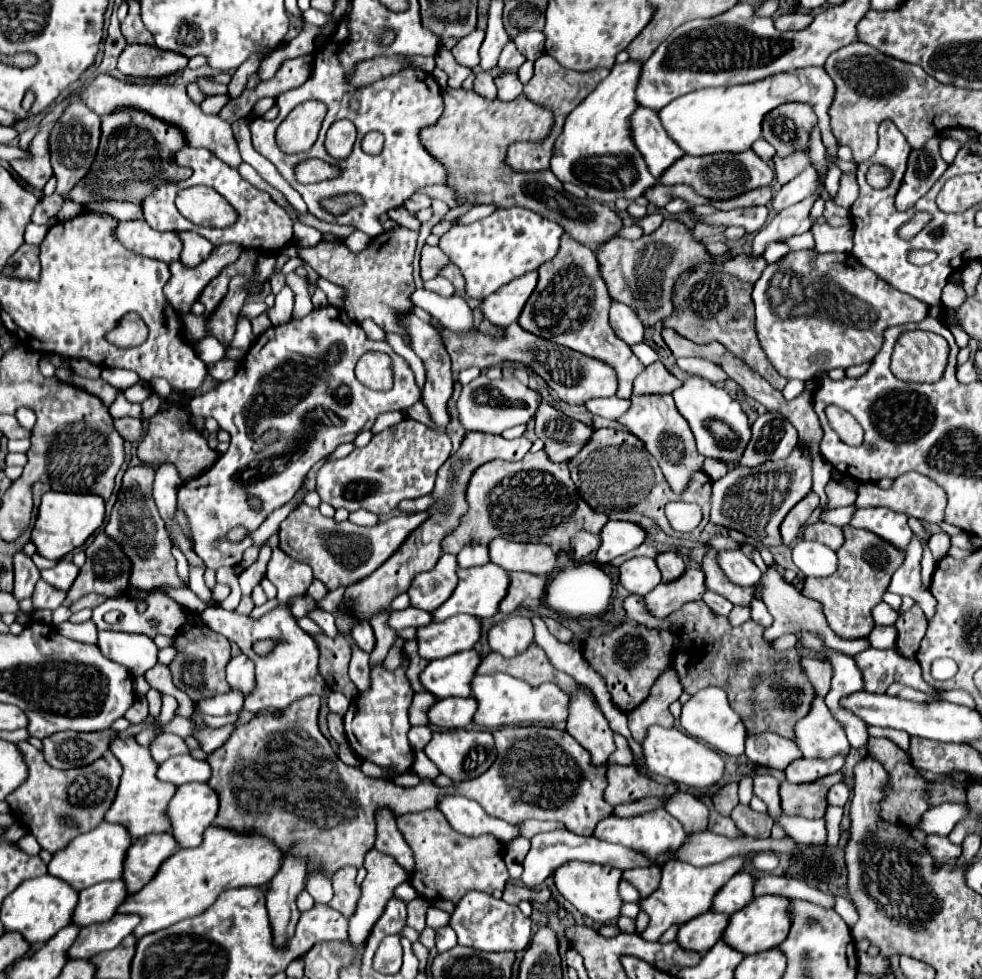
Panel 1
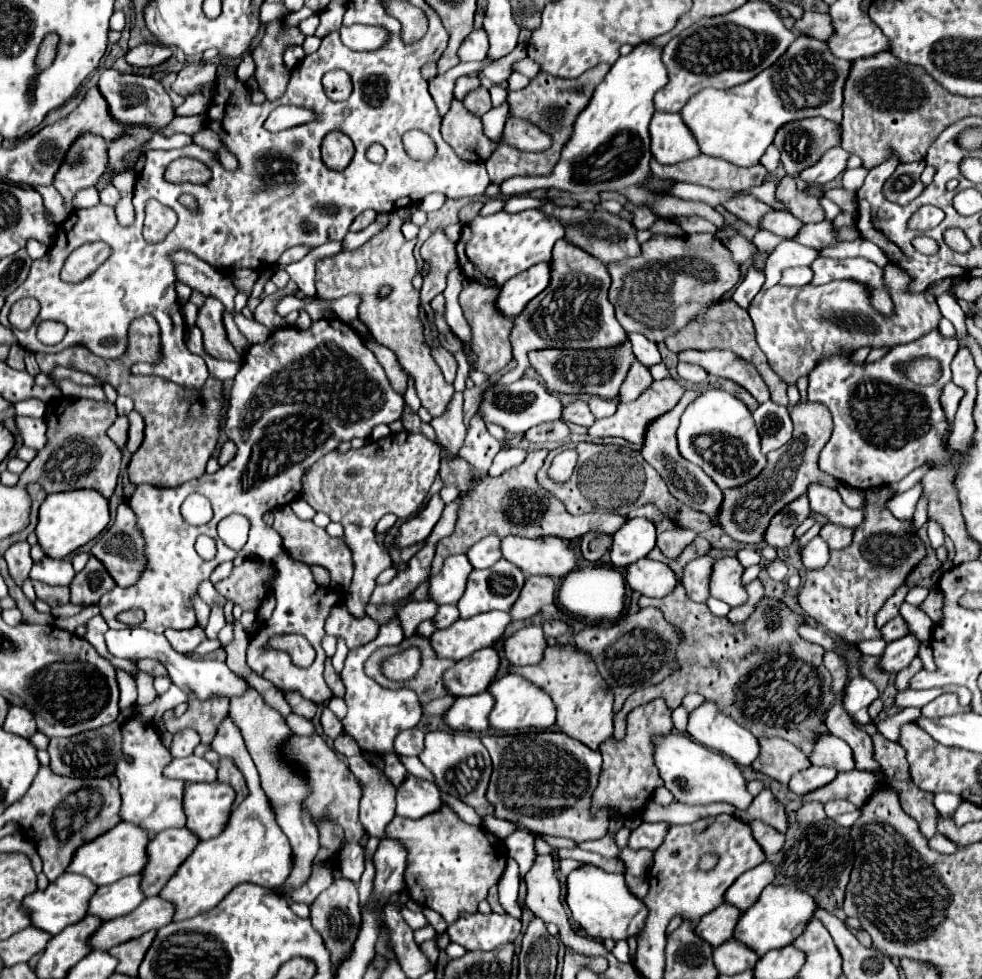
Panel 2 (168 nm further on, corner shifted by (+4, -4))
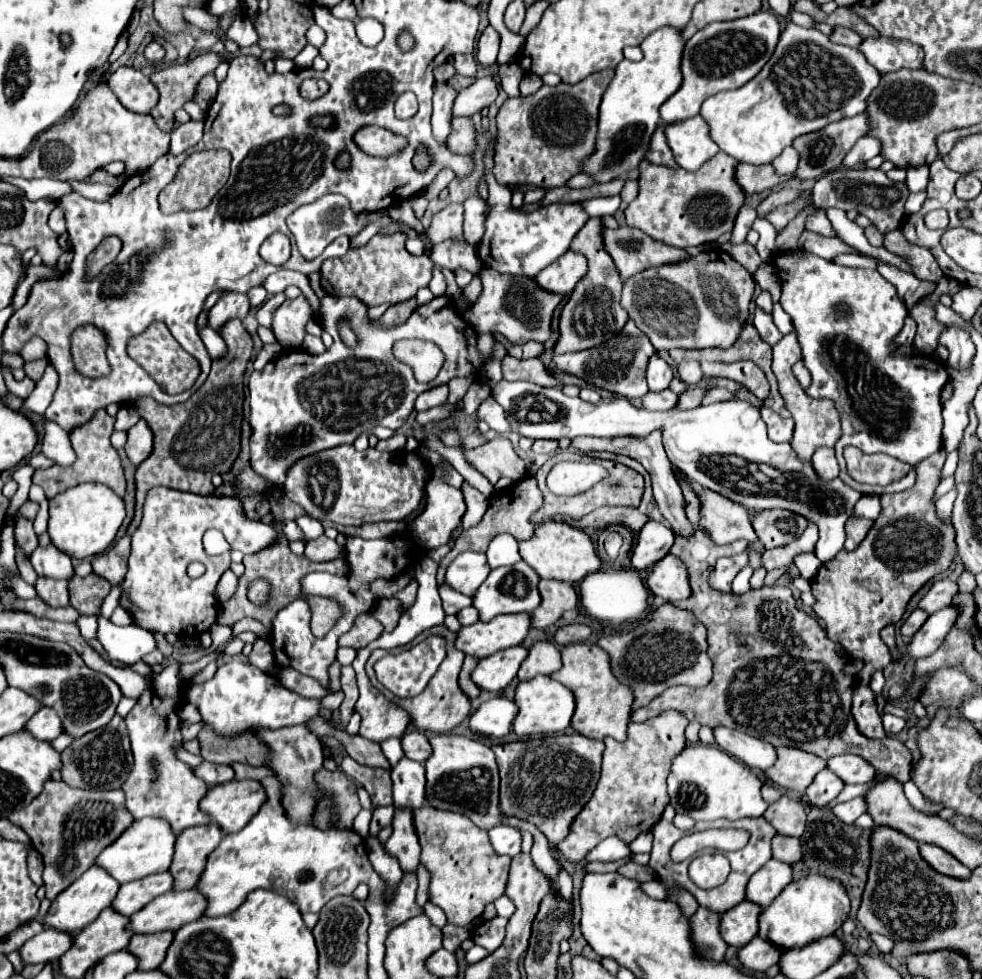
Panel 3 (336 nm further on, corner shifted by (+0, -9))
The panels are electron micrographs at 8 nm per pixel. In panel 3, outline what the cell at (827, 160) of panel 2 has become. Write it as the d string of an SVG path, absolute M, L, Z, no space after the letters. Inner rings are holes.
M872 135L862 137L862 139L852 147L852 151L844 157L844 165L846 165L846 167L854 167L854 165L858 165L858 163L862 165L862 163L866 163L868 159L880 155L880 149L882 149L882 143L880 143L876 137L872 137Z

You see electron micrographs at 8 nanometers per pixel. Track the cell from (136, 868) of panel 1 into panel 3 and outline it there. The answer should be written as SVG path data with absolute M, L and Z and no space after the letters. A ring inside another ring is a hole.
M214 821L198 827L184 829L176 841L176 853L170 867L174 875L174 889L192 889L196 887L208 855L218 847L224 833L214 825Z

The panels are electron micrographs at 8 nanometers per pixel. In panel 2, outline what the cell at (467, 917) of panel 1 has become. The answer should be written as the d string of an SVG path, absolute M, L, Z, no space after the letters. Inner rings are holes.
M462 912L462 916L458 916L458 920L450 924L446 932L452 942L462 944L468 952L488 952L502 944L514 942L520 934L520 928L522 922L508 914Z

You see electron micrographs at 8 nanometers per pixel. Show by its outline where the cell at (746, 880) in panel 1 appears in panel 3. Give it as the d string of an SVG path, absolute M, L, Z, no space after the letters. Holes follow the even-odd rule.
M770 859L762 869L758 869L752 875L746 899L762 907L768 907L790 881L792 881L792 867L778 859Z

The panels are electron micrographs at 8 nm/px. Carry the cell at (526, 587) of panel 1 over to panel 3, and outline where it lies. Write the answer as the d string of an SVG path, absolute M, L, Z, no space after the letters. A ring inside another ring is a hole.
M542 579L538 587L540 587L542 603L536 611L532 611L532 627L548 629L562 617L564 611L576 609L578 595L576 595L572 583Z

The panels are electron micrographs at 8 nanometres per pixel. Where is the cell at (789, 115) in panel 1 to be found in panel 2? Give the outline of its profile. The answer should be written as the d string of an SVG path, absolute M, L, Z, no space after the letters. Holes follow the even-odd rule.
M802 118L802 120L794 120L794 122L778 128L772 144L780 152L780 162L782 162L784 170L788 174L800 174L802 170L816 164L826 150L840 144L840 128L838 128L838 124L832 124L824 118Z

